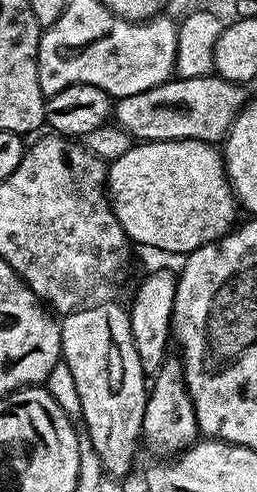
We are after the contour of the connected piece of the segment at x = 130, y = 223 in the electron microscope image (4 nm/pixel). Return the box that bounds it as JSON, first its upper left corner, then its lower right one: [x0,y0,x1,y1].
[107,140,239,256]

